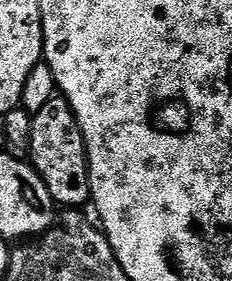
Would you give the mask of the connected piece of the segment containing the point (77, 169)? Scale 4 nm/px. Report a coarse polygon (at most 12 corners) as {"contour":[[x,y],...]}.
{"contour":[[64,96],[33,116],[27,160],[54,204],[90,203],[83,130]]}

